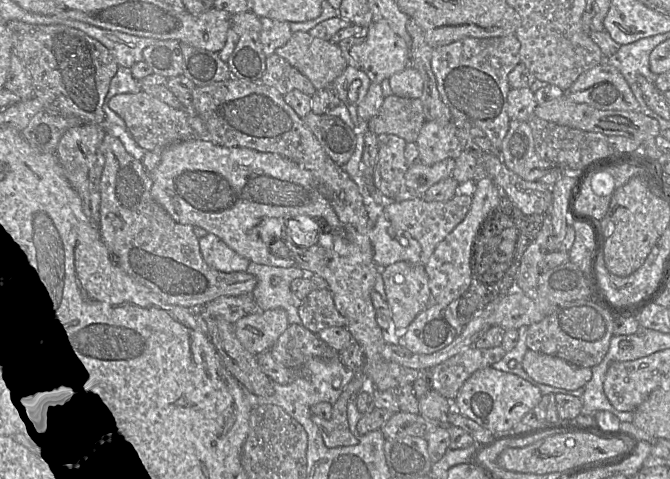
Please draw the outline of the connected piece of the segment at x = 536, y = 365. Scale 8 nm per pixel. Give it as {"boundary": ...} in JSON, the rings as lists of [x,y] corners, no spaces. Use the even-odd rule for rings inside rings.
{"boundary":[[[531,349],[526,351],[522,366],[536,382],[566,390],[584,387],[592,377],[590,367],[577,366],[562,358]]]}

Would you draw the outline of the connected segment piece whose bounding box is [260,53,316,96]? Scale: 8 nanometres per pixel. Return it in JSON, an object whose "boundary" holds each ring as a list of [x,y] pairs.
{"boundary":[[[275,53],[267,56],[260,83],[274,89],[282,96],[293,90],[312,96],[316,91],[307,77]]]}

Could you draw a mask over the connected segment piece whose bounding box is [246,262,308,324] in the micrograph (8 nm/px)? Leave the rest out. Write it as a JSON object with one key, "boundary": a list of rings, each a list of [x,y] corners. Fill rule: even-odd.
{"boundary":[[[250,262],[246,272],[257,278],[257,285],[251,293],[256,310],[282,308],[287,313],[289,324],[301,324],[298,309],[302,300],[291,292],[290,283],[296,278],[308,275],[303,269],[298,266],[282,268]],[[275,276],[280,278],[280,282],[272,286],[271,278]]]}

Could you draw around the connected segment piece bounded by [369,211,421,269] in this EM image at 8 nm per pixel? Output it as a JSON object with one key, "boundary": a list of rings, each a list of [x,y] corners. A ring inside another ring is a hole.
{"boundary":[[[383,213],[372,230],[369,231],[369,239],[373,247],[373,259],[380,268],[385,268],[399,261],[419,263],[421,255],[421,246],[413,238],[394,239],[388,234],[388,228],[391,226]]]}

